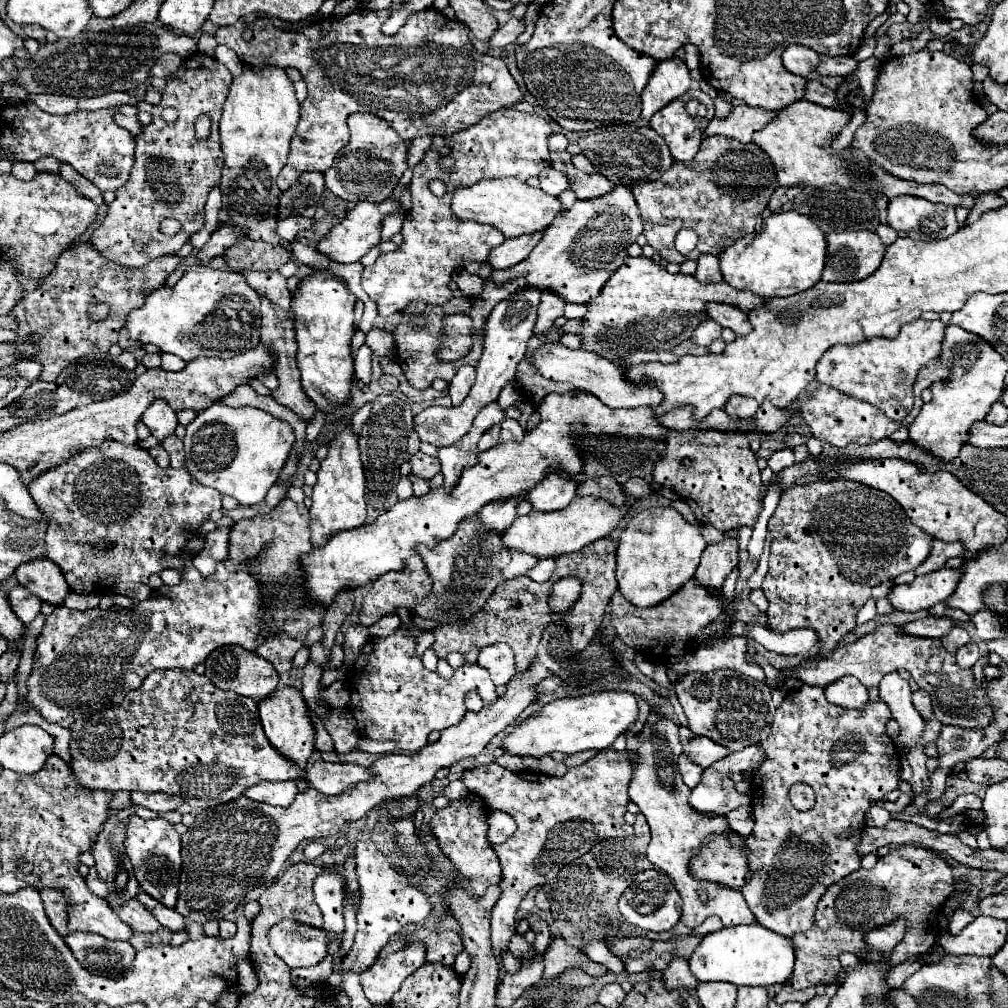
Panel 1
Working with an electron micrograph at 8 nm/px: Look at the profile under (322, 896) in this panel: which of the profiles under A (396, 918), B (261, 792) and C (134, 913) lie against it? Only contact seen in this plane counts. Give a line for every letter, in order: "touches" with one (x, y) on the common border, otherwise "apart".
A: touches (339, 966)
B: apart
C: apart

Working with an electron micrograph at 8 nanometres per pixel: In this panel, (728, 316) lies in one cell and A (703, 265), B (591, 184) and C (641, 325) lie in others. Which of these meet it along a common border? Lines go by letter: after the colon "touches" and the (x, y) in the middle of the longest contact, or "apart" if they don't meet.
A: apart
B: apart
C: touches (722, 302)

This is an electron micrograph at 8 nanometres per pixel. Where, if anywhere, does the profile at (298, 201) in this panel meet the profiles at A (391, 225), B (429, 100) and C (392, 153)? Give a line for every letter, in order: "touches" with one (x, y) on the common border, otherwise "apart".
A: apart
B: touches (301, 174)
C: touches (324, 181)

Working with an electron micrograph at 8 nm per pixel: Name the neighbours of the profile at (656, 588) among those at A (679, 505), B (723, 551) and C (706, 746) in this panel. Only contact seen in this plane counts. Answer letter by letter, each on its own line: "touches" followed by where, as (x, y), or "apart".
A: touches (683, 516)
B: touches (699, 560)
C: apart

